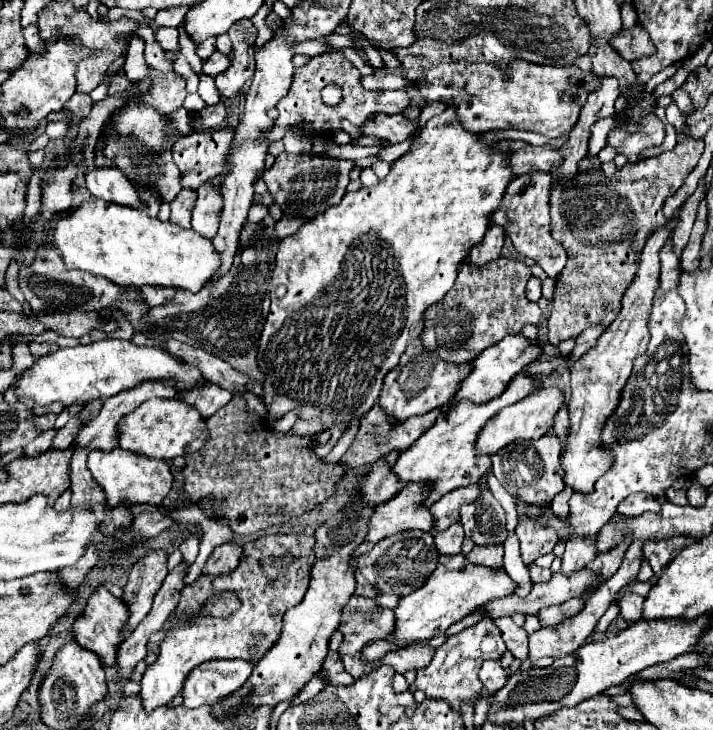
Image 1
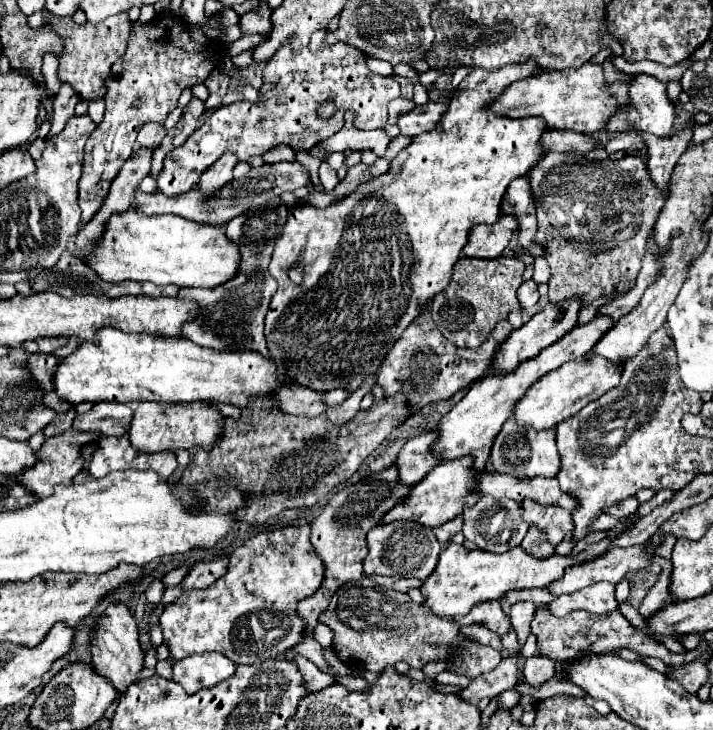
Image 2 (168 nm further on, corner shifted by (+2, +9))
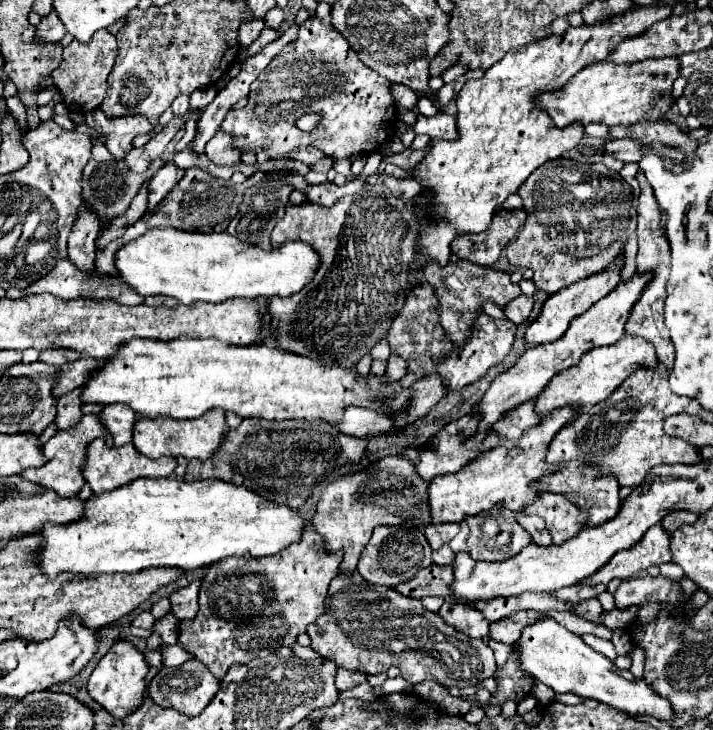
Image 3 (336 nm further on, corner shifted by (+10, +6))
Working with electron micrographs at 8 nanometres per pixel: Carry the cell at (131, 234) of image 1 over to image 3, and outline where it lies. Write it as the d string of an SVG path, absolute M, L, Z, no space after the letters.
M149 228L143 236L123 244L115 252L115 270L117 276L129 284L137 294L165 294L177 298L181 304L195 304L195 302L225 302L229 298L257 298L257 296L291 296L299 292L317 270L319 256L309 248L305 242L285 242L279 250L263 252L261 248L241 242L239 238L231 236L229 232L185 232L177 228Z

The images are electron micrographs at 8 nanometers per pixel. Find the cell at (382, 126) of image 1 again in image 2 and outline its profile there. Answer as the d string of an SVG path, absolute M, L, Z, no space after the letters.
M429 101L427 105L421 105L421 107L415 107L411 113L405 113L399 117L399 129L401 129L401 135L407 135L407 137L415 137L415 135L421 135L429 129L435 129L441 121L441 113L445 113L447 105L445 103L435 103L435 101Z

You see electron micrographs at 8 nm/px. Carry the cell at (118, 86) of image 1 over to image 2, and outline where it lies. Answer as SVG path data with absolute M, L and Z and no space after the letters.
M161 13L149 23L135 21L131 25L127 51L111 67L105 95L105 119L91 133L85 147L83 175L79 179L79 207L83 211L81 225L93 219L109 193L111 181L117 177L121 165L129 159L137 131L143 123L165 123L165 117L177 107L179 95L203 83L223 59L221 43L197 43L189 35L189 25L173 13Z

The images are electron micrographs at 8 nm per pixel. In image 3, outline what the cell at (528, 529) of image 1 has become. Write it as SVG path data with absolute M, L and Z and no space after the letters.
M551 492L537 496L521 512L541 516L547 524L553 544L563 544L565 540L573 538L585 524L585 514L577 510L577 506L573 506L565 496L551 494Z

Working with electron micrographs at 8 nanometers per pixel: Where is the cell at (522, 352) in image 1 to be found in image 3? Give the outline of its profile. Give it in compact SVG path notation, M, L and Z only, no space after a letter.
M623 258L617 260L619 264L613 266L613 268L607 268L599 274L593 274L591 278L585 278L585 280L579 280L559 292L555 292L553 296L549 296L541 308L541 314L529 324L529 328L525 330L525 346L527 348L533 348L533 346L539 346L539 344L547 344L547 342L553 342L553 340L559 340L567 328L569 328L569 322L577 316L581 316L585 310L589 310L597 300L601 300L603 296L607 296L617 284L619 284L619 272L621 272L621 266L623 266Z

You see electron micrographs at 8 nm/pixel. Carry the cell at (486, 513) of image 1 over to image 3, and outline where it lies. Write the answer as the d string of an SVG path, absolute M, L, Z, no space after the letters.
M497 504L487 512L479 512L475 516L467 516L465 524L469 526L469 538L467 538L467 546L469 546L469 556L473 560L507 560L509 556L515 556L517 552L521 552L521 548L525 548L531 540L529 534L521 528L521 524L515 518L515 512L505 508L505 504Z

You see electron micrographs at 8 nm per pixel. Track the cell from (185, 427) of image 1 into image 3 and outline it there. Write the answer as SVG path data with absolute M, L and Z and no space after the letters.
M207 412L205 416L199 416L195 420L169 420L169 416L159 416L157 420L137 418L133 428L133 446L149 458L185 456L187 460L207 460L221 446L227 432L229 428L225 424L225 412Z

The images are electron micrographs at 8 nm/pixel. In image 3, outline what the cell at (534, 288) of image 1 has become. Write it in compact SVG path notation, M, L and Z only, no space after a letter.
M521 294L521 296L517 296L515 300L511 300L503 310L505 310L505 316L507 316L511 322L521 324L521 322L525 322L525 320L529 318L531 308L533 308L533 298Z

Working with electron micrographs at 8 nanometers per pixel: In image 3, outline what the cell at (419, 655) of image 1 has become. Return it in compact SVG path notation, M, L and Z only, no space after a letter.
M357 572L331 580L325 612L309 624L307 634L317 642L311 648L337 666L365 674L379 674L389 666L397 666L409 684L433 680L447 688L467 688L497 670L493 650L483 640L449 628L439 614L423 608L419 600L407 598L393 588L369 584Z

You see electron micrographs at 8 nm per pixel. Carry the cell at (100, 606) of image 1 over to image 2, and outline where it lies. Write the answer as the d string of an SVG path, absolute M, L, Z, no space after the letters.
M123 603L109 605L107 613L101 619L97 619L97 627L93 631L95 631L91 641L93 669L99 675L103 675L107 681L111 681L119 693L125 693L125 689L133 681L139 681L139 673L143 669L143 659L145 659L145 651L139 645L139 633L133 615Z

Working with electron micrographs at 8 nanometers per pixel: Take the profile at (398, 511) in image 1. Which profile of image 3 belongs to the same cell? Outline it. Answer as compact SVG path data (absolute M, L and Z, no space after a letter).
M561 408L561 412L555 412L553 416L549 416L549 420L541 420L537 428L525 432L525 438L517 440L517 444L499 444L497 448L479 454L459 472L435 476L427 488L431 524L463 522L465 516L489 510L497 502L505 502L509 508L519 512L525 504L529 504L529 500L533 500L533 496L539 494L537 490L529 488L529 484L549 474L549 468L545 468L545 448L549 446L553 432L557 432L561 424L569 424L571 418L573 412L565 412L565 408Z

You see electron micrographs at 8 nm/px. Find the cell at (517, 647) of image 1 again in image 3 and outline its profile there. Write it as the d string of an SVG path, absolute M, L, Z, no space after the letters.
M445 602L439 610L443 620L455 630L471 636L471 638L489 638L489 620L477 608L469 604L449 604Z

